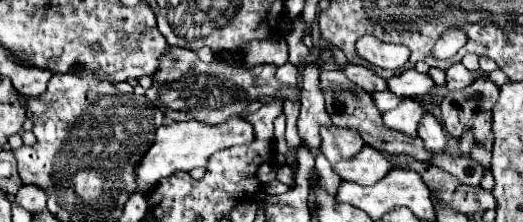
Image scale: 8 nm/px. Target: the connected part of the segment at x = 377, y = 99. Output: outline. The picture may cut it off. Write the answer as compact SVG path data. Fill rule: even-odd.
M382 91L382 93L370 93L374 97L374 103L378 105L378 111L388 111L388 109L394 109L396 105L402 103L402 97L396 97L394 93L390 91Z

